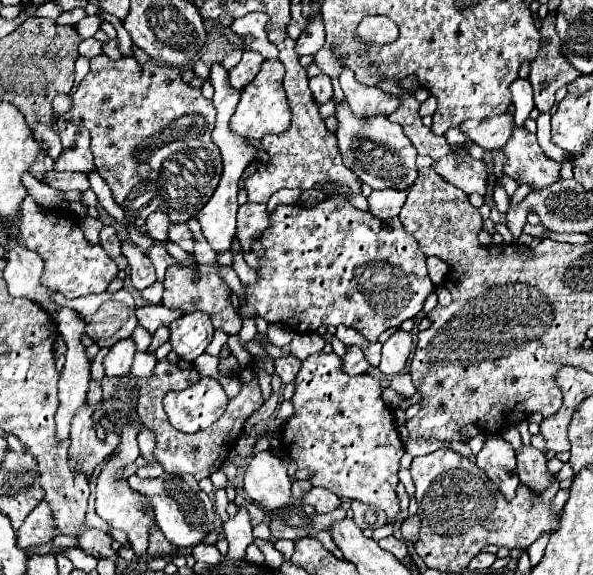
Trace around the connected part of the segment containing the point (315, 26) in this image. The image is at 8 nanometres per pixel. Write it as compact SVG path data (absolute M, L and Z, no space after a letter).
M314 17L312 23L304 29L300 39L296 41L298 55L316 55L324 45L324 23L320 17Z

